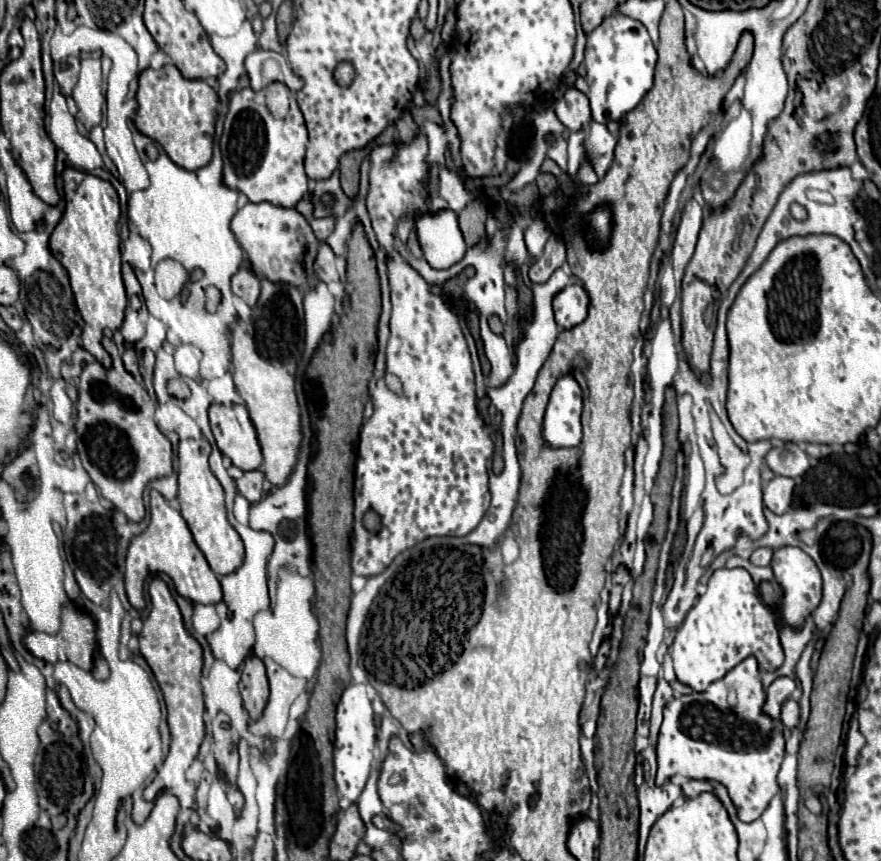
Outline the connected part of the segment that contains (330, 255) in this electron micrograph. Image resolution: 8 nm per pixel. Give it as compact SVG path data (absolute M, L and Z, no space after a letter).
M322 242L318 248L318 258L316 258L316 272L318 272L320 280L340 280L334 260L336 260L334 252L330 250L328 244Z

